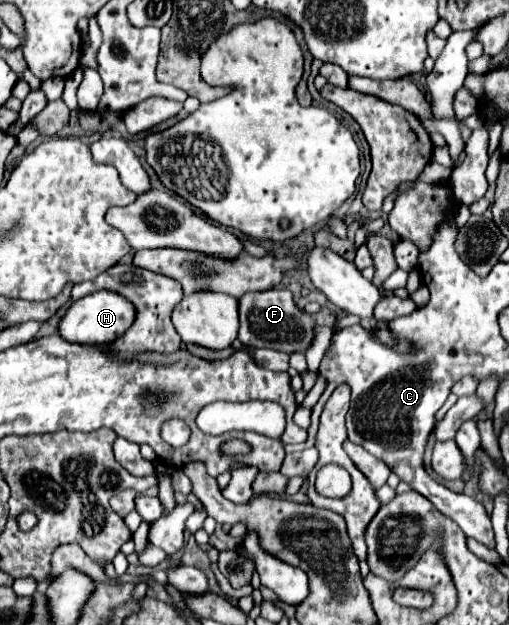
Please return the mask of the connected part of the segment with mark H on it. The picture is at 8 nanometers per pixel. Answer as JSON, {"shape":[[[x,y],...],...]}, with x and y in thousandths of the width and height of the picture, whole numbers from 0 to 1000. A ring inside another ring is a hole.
{"shape":[[[194,464],[139,486],[139,493],[132,496],[132,502],[124,506],[116,518],[116,531],[136,547],[202,550],[202,547],[222,547],[234,538],[242,538],[261,518],[261,512],[265,512],[265,493],[253,480],[246,480],[246,474],[230,467],[214,467],[214,464]]]}

